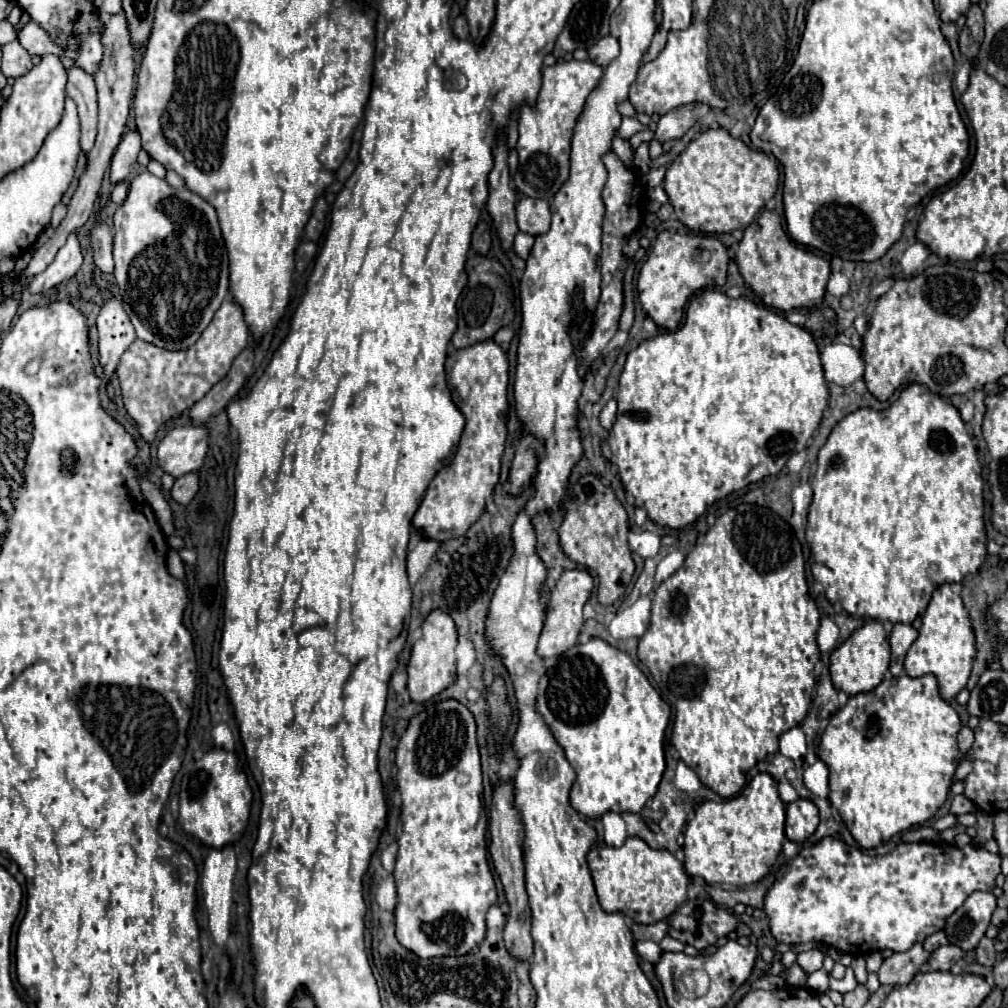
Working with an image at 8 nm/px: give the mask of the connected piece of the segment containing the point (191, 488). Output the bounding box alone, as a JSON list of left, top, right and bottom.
[171,472,199,504]

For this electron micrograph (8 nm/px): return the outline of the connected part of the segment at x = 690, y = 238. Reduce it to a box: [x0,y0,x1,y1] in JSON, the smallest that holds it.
[637,230,727,330]

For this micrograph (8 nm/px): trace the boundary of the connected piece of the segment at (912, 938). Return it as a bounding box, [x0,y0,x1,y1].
[765,838,1001,956]

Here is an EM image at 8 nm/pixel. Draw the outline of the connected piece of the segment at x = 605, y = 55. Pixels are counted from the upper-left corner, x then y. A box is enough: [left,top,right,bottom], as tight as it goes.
[589,36,619,68]

